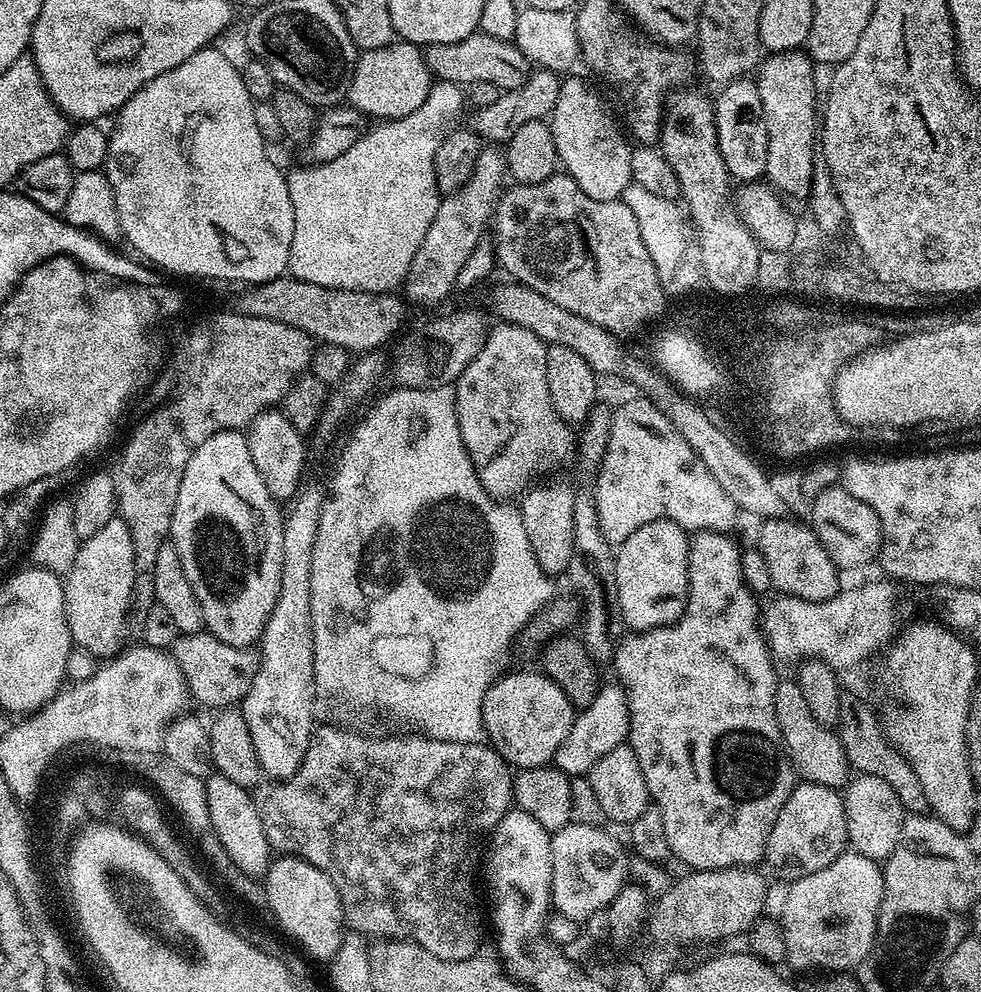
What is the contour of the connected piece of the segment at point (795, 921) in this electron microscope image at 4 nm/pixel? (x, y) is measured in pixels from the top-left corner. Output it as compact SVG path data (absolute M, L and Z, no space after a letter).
M845 851L826 870L818 870L791 885L784 900L782 923L786 934L787 963L796 968L816 970L852 970L863 965L868 951L876 943L876 920L880 917L880 900L884 896L884 878L879 863L857 852Z

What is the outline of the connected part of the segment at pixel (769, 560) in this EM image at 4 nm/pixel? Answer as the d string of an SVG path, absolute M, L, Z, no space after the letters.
M765 519L760 524L762 526L758 547L762 556L766 558L766 566L770 566L773 589L786 596L821 604L834 598L836 593L841 591L841 573L830 558L830 554L822 546L822 542L816 537L816 531L805 521L803 524L800 521L803 519L790 519Z

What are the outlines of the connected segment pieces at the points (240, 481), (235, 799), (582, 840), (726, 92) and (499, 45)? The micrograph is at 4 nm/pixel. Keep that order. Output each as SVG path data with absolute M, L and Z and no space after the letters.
M240 430L219 432L202 442L192 453L190 462L186 462L186 470L182 474L182 486L178 486L178 502L174 506L174 518L172 519L171 543L176 545L178 554L182 558L182 566L186 570L186 578L190 578L190 586L198 598L198 606L202 610L204 628L218 637L222 642L239 648L252 648L263 637L264 628L268 624L270 614L274 610L276 600L280 596L280 579L282 578L282 566L284 565L284 520L282 512L279 512L277 501L266 490L266 482L262 482L262 474L254 466L250 458L250 450L245 433Z
M219 774L207 777L206 783L206 802L210 806L210 818L222 846L226 846L226 854L234 862L234 866L241 868L247 876L263 877L270 867L270 849L266 834L262 830L262 818L258 818L256 802L249 789L234 786L230 778Z
M570 823L552 836L552 904L566 918L586 922L590 914L608 908L627 872L623 846L604 828Z
M755 79L732 80L714 96L718 147L726 162L726 170L733 181L756 182L766 173L766 122L762 112L762 98Z
M482 31L471 32L458 42L445 44L429 44L426 48L428 69L437 81L467 86L474 82L494 82L501 90L518 89L524 85L530 75L527 58L510 40L490 38L490 34Z

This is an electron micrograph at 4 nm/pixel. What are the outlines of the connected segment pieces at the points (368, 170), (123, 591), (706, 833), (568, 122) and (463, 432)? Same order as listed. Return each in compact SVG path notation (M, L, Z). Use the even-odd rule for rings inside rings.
M421 110L402 120L381 123L373 132L365 131L346 154L287 177L294 210L294 238L287 271L295 279L355 292L392 292L405 283L408 267L442 199L434 178L434 154L442 132L428 124L426 113Z
M113 518L98 530L90 539L83 541L74 558L74 566L63 577L64 612L68 615L68 629L72 635L73 645L83 649L95 658L112 658L121 651L120 631L124 628L124 619L132 608L132 591L136 581L136 567L134 566L134 546L130 542L130 530L119 518Z
M700 530L691 537L688 545L688 604L684 607L684 612L678 620L673 624L667 624L665 628L652 628L649 632L633 631L632 636L628 636L624 641L615 645L614 663L616 662L616 672L620 675L618 679L619 687L623 688L628 697L628 738L627 743L634 750L634 754L638 758L638 766L642 766L642 774L646 778L646 786L651 803L658 810L662 810L662 823L666 825L666 842L670 842L670 850L675 859L680 859L685 864L685 869L695 870L698 872L713 872L719 868L743 868L745 866L756 866L756 863L765 859L768 850L768 835L774 826L774 822L778 818L778 814L782 810L782 806L786 802L786 798L790 798L794 787L794 769L792 761L788 759L788 753L782 743L782 737L778 730L778 718L774 714L774 694L776 693L776 685L778 683L778 675L776 676L777 665L774 663L774 657L768 651L768 642L764 638L762 631L762 604L759 604L757 593L749 590L748 583L744 580L742 574L742 555L741 545L736 545L732 541L733 537L726 532L714 532L711 530Z
M574 77L561 81L559 98L550 114L557 159L567 175L576 180L590 198L617 200L623 197L631 183L631 145L624 140L625 133L619 121L616 122L603 100L582 79Z
M497 323L489 327L484 345L474 357L454 385L456 402L456 425L460 431L460 441L464 444L472 460L472 468L484 492L493 501L508 502L519 497L529 487L531 476L548 472L559 466L563 460L574 456L573 429L554 410L550 390L546 386L546 354L548 349L530 330L510 323Z

